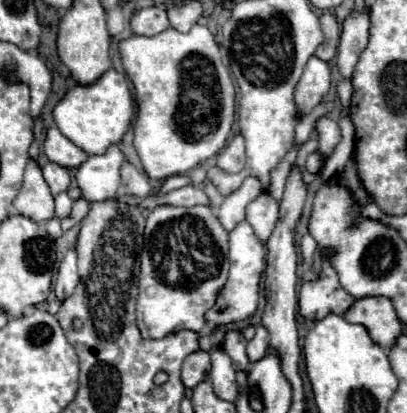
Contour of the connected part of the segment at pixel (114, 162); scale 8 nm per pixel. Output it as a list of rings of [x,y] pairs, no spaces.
[[[117,144],[101,156],[91,156],[81,168],[77,168],[77,184],[87,202],[103,202],[117,196],[121,186],[121,166],[125,154]]]

